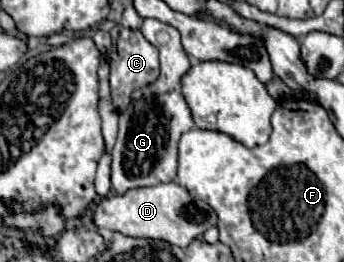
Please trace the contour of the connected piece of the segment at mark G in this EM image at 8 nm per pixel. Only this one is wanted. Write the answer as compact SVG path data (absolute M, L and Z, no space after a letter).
M143 19L141 27L143 37L159 49L161 73L157 81L135 89L131 93L131 103L125 111L119 113L119 133L117 143L111 151L111 183L115 193L123 195L131 187L139 185L157 185L167 183L177 177L177 143L179 137L193 129L191 111L181 95L179 79L189 69L189 57L183 51L179 31L157 19Z

